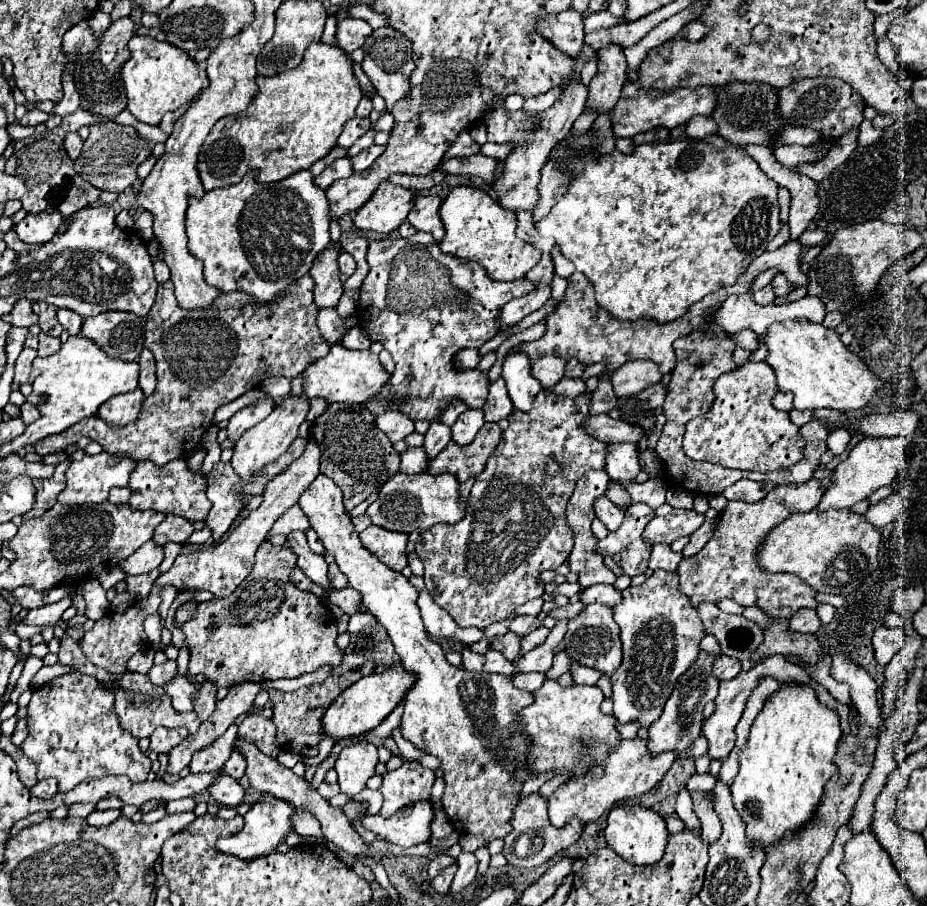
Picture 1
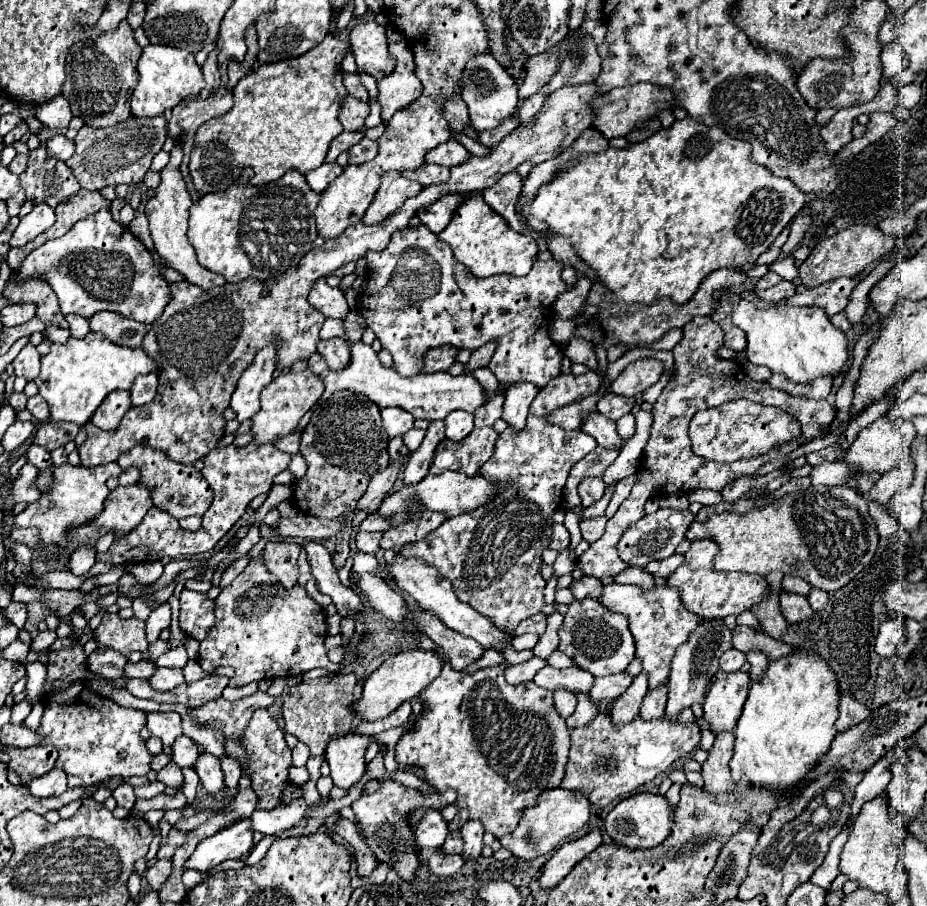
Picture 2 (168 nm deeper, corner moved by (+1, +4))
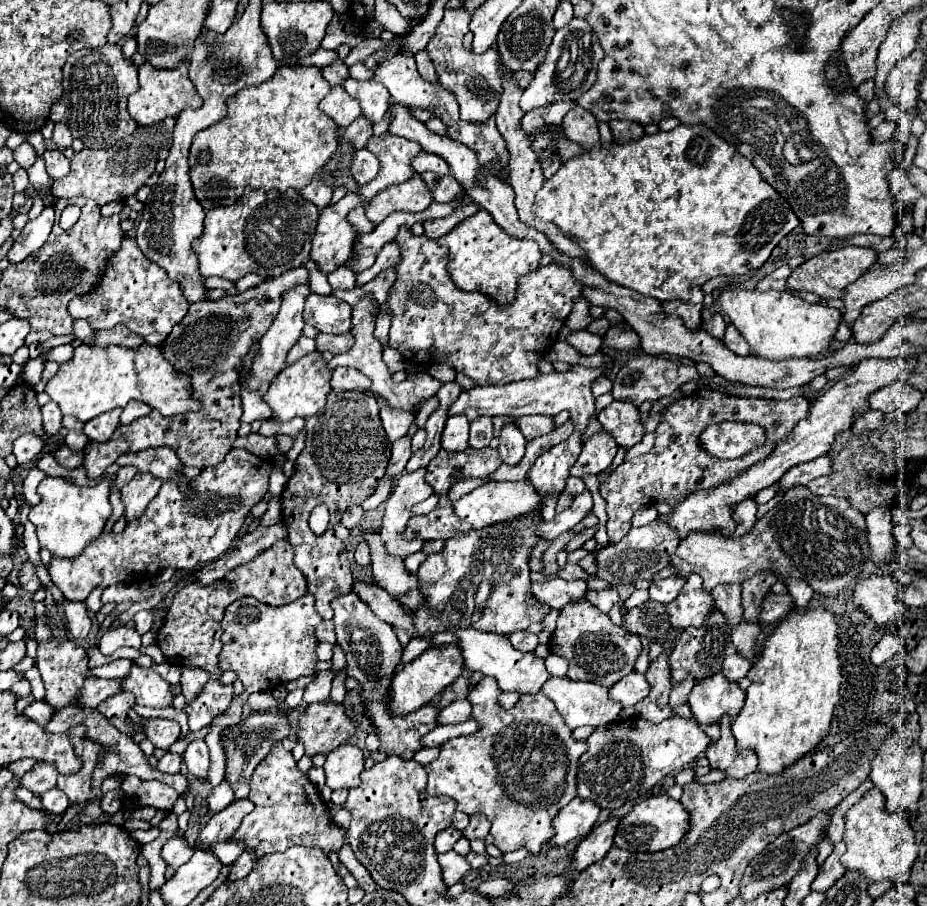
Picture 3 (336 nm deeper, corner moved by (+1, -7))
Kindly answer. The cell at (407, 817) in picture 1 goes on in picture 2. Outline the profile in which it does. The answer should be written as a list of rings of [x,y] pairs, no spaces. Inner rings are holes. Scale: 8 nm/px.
[[[416,810],[410,818],[416,824],[416,840],[422,850],[436,850],[444,844],[448,836],[448,822],[440,812]]]

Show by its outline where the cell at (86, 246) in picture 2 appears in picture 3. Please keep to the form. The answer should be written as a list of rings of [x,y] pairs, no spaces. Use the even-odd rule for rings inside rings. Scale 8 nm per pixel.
[[[124,237],[120,251],[116,251],[98,281],[98,285],[86,293],[78,295],[70,301],[68,313],[72,319],[86,319],[94,331],[110,329],[116,323],[126,325],[136,335],[140,335],[148,345],[160,345],[172,325],[176,325],[188,311],[188,301],[180,295],[180,287],[156,267],[156,263],[144,259],[144,253],[136,247],[134,237]]]

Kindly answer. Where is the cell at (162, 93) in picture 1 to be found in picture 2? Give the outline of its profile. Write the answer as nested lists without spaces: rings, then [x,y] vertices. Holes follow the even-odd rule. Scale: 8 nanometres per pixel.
[[[146,46],[138,60],[140,82],[132,92],[132,114],[134,116],[160,116],[172,110],[186,96],[196,96],[204,88],[204,76],[194,60],[194,54],[172,46]]]

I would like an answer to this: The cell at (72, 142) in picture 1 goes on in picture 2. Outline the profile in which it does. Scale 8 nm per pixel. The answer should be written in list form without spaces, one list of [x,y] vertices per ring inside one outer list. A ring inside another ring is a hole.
[[[56,134],[52,138],[46,140],[46,148],[48,148],[48,156],[58,158],[62,162],[66,162],[72,154],[74,154],[74,142],[68,140],[64,134]]]

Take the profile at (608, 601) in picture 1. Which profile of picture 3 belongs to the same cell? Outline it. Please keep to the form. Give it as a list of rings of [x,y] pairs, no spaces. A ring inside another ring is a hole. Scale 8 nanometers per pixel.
[[[554,577],[548,583],[532,583],[532,593],[536,595],[536,599],[550,605],[552,609],[562,609],[566,603],[586,599],[588,585],[584,579],[564,581],[560,577]]]

